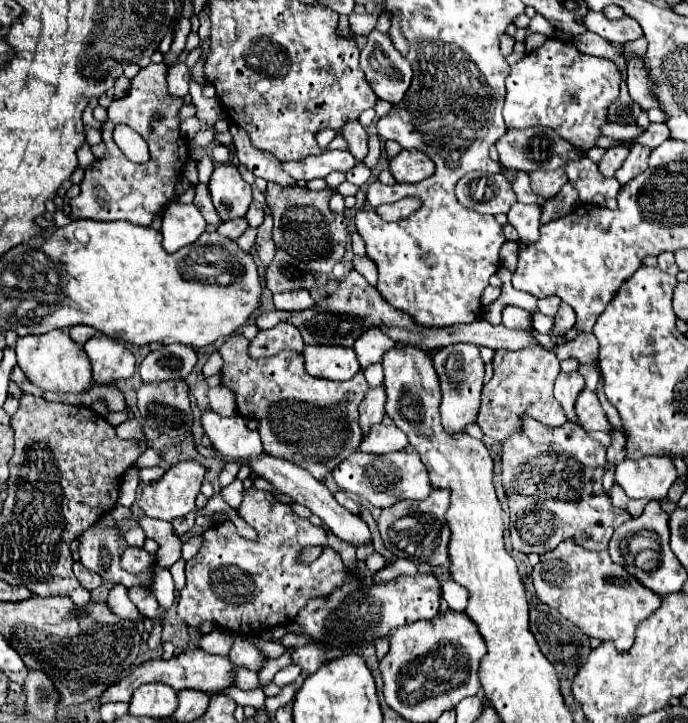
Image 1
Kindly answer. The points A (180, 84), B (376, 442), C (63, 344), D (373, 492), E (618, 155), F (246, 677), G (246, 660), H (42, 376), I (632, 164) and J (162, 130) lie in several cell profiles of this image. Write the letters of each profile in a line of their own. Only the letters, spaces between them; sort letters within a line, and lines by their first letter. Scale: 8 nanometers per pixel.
A
B
C H
D
E
F
G
I
J

